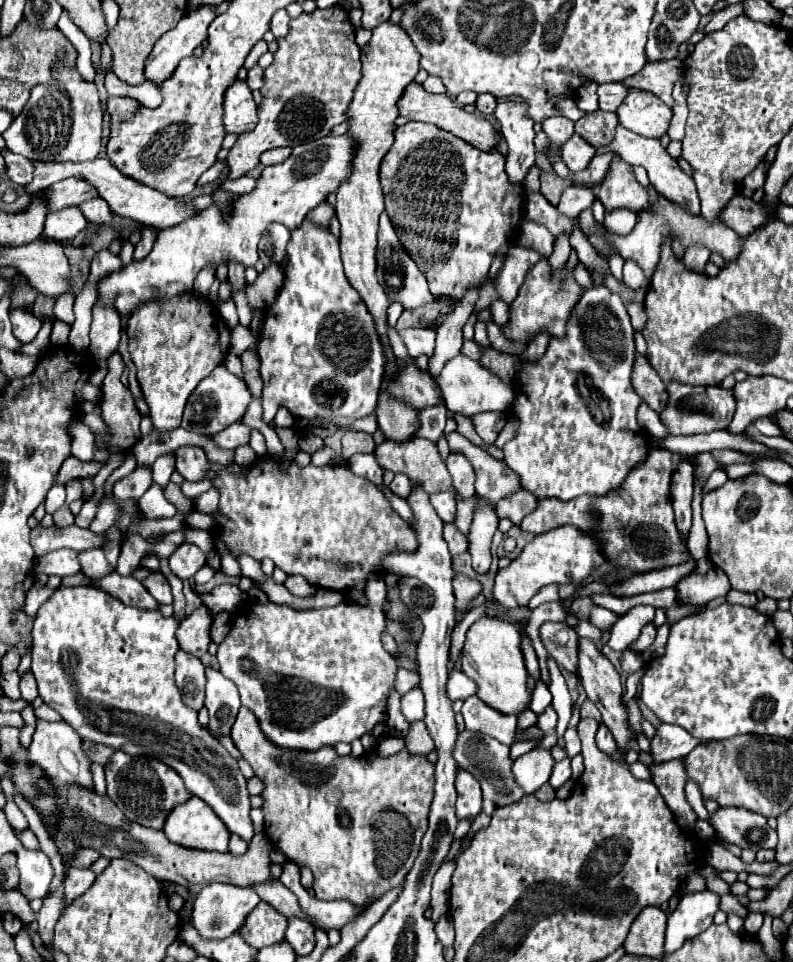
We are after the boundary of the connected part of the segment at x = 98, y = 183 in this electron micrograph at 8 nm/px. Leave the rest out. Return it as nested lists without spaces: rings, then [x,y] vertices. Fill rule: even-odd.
[[[94,159],[94,161],[84,161],[84,163],[34,163],[34,167],[36,167],[34,181],[25,187],[25,191],[29,194],[36,193],[38,189],[46,189],[46,187],[54,185],[56,181],[62,181],[62,179],[72,175],[72,177],[80,177],[80,179],[88,181],[92,187],[96,187],[100,197],[110,205],[110,209],[116,215],[130,217],[130,219],[140,221],[144,225],[154,225],[158,229],[166,229],[166,227],[182,223],[184,219],[188,219],[196,213],[194,207],[184,205],[180,201],[174,201],[174,199],[166,197],[164,193],[160,193],[160,191],[156,191],[156,189],[152,189],[152,187],[148,187],[140,181],[134,181],[132,177],[120,173],[110,163],[110,159]]]

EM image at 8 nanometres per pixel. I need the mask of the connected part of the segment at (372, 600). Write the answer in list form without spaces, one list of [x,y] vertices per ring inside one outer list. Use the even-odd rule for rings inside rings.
[[[372,573],[366,595],[368,607],[342,601],[330,609],[298,611],[276,603],[248,603],[238,611],[238,617],[234,617],[230,633],[216,653],[220,673],[234,681],[242,697],[242,705],[256,715],[260,729],[278,747],[312,751],[340,741],[352,743],[382,721],[398,669],[394,657],[384,651],[380,641],[380,633],[386,629],[386,615],[382,611],[386,601],[384,573]]]

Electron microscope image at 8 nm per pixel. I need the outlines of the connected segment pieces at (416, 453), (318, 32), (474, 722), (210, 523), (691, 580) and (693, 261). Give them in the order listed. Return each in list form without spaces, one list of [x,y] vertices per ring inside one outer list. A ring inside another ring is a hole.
[[[414,437],[414,439],[408,439],[408,441],[396,443],[396,441],[386,439],[384,443],[380,443],[376,447],[374,455],[376,455],[376,461],[380,463],[382,469],[388,469],[392,473],[406,473],[412,483],[424,485],[426,493],[436,493],[436,491],[442,491],[442,489],[454,491],[452,479],[450,479],[450,475],[446,471],[446,465],[442,463],[442,459],[438,455],[438,449],[436,449],[436,445],[432,441]]]
[[[332,5],[328,9],[314,9],[312,13],[302,13],[290,21],[288,37],[276,39],[278,51],[274,53],[274,63],[264,69],[264,85],[260,89],[262,103],[258,105],[258,123],[252,131],[242,133],[236,145],[228,153],[228,173],[230,179],[246,175],[260,163],[260,155],[274,147],[296,147],[300,143],[314,141],[316,137],[326,137],[334,125],[344,123],[346,109],[352,99],[354,87],[360,81],[362,49],[356,43],[354,25],[348,19],[348,11],[340,5]]]
[[[468,697],[462,705],[462,717],[468,731],[482,731],[504,745],[514,743],[514,731],[517,729],[517,716],[502,715],[496,709],[488,707],[478,697]]]
[[[194,513],[194,515],[188,519],[188,525],[190,525],[190,527],[196,527],[196,529],[208,529],[208,531],[212,531],[212,527],[214,527],[214,515]]]
[[[713,567],[706,575],[690,573],[682,577],[678,587],[678,599],[682,603],[706,605],[716,597],[724,597],[730,591],[728,576],[719,568]]]
[[[686,249],[686,253],[684,253],[684,265],[688,267],[688,269],[692,269],[692,271],[704,271],[704,265],[706,265],[706,261],[708,261],[708,257],[710,257],[710,251],[704,251],[704,249]]]

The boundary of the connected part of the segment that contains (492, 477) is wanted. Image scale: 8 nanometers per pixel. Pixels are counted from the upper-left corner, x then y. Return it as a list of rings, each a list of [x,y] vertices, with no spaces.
[[[458,431],[446,435],[450,451],[460,451],[472,467],[476,469],[476,495],[484,497],[486,501],[500,501],[500,497],[508,497],[508,493],[516,493],[516,489],[524,489],[520,481],[516,481],[516,473],[504,465],[504,461],[494,459],[482,447],[470,443]]]

